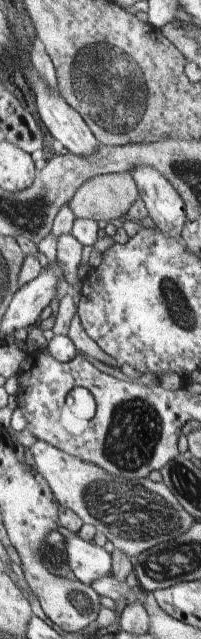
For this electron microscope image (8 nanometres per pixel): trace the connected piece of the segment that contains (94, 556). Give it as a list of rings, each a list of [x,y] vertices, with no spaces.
[[[74,536],[64,537],[64,548],[66,548],[66,556],[69,556],[70,570],[75,579],[82,581],[83,584],[91,586],[94,580],[111,576],[111,554],[103,547]]]

